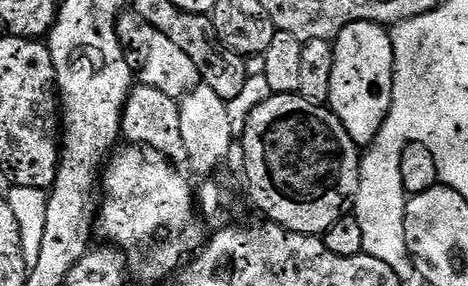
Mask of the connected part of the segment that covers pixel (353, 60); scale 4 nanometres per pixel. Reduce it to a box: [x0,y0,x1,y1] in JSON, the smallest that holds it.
[327,21,394,149]

